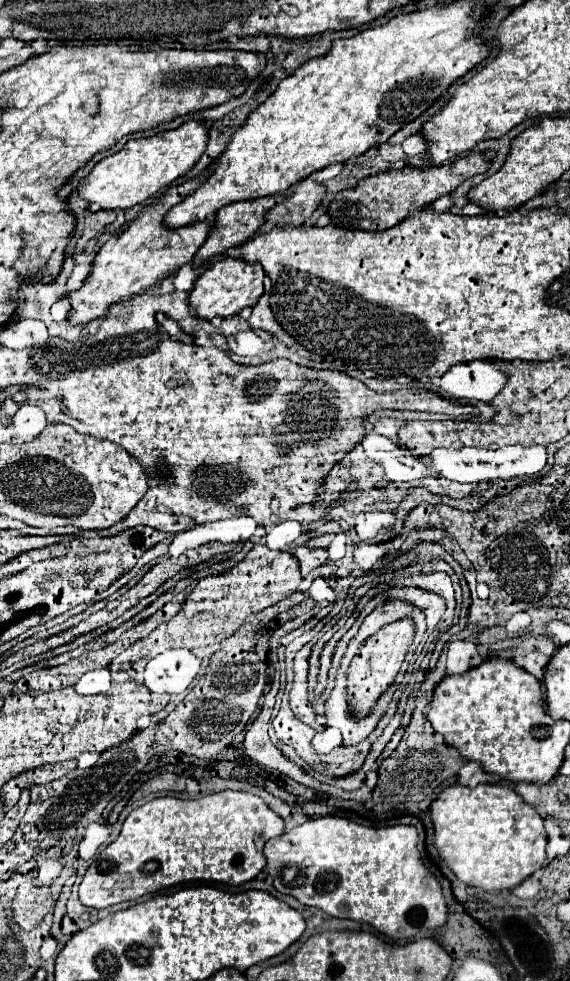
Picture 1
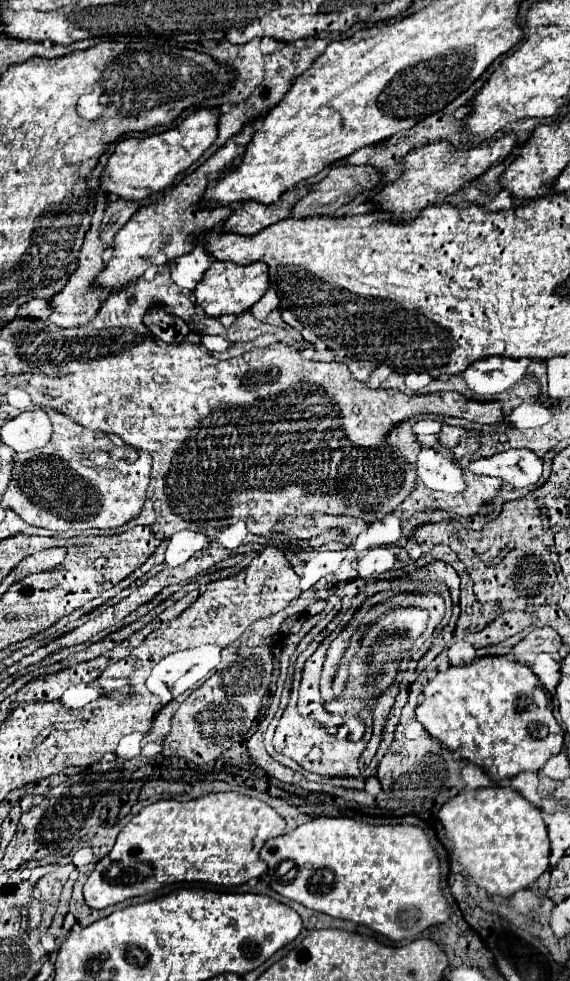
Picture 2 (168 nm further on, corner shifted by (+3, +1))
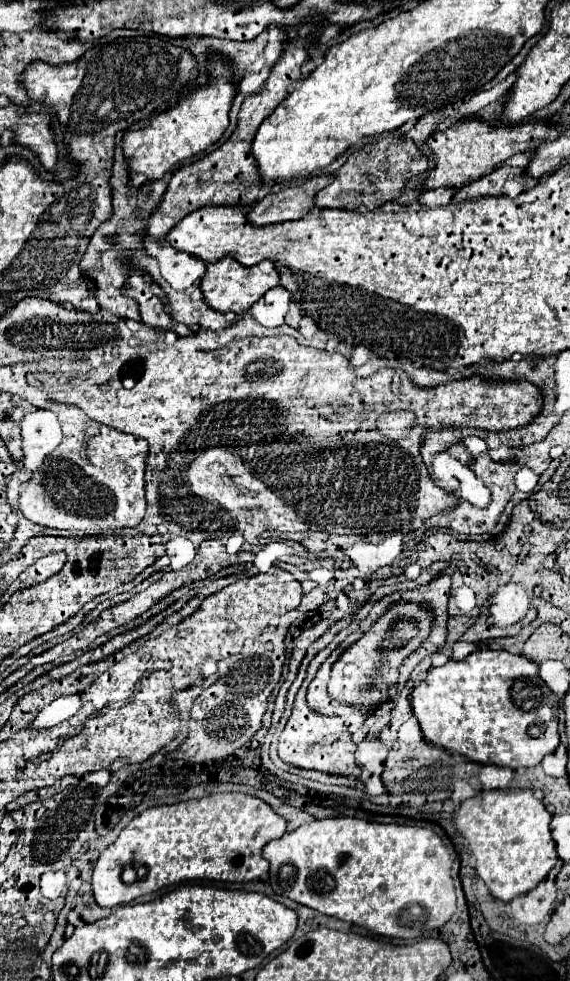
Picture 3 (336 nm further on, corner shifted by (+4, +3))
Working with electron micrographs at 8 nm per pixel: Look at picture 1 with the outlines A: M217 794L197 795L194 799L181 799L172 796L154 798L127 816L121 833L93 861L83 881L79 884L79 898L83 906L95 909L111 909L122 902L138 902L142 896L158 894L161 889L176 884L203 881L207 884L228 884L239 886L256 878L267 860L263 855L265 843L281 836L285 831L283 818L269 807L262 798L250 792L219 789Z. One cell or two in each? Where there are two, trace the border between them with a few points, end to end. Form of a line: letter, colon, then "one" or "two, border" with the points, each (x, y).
A: one

